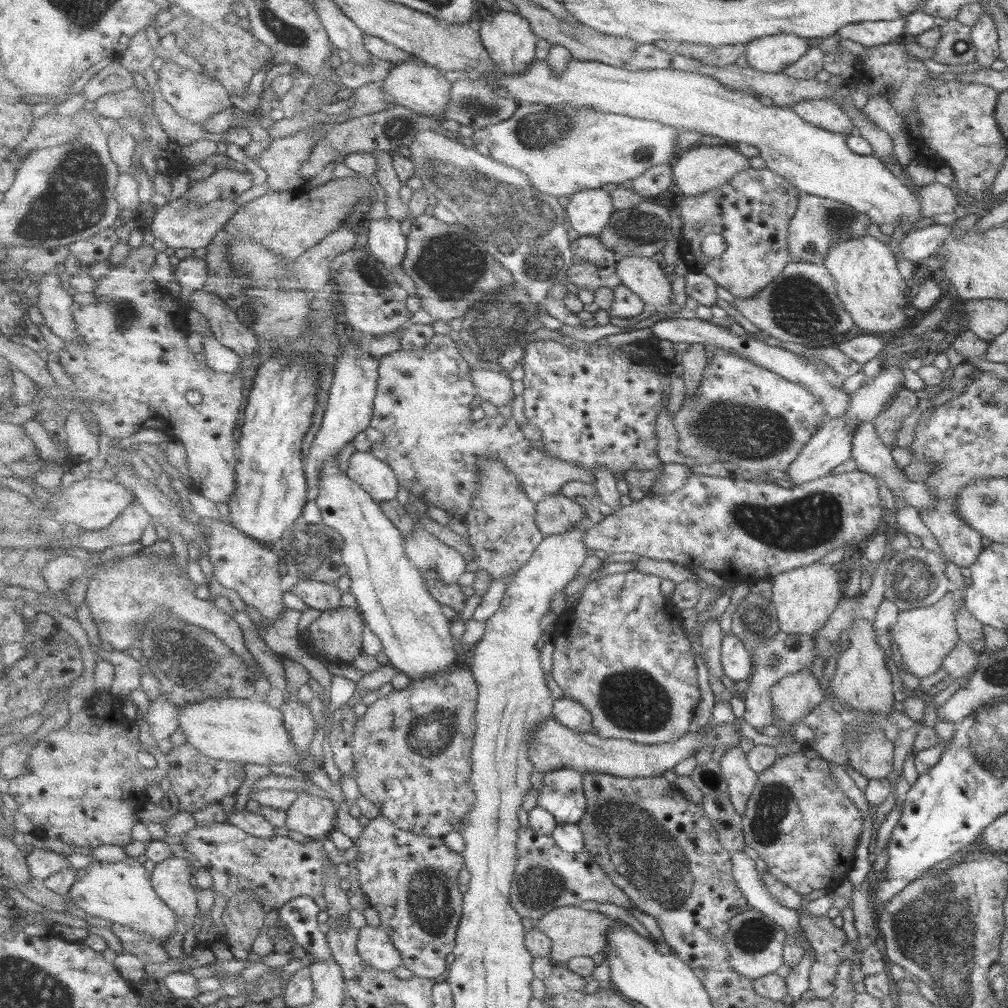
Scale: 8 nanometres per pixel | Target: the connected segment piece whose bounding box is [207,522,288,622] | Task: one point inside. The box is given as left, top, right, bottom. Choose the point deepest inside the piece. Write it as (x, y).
(241, 563)

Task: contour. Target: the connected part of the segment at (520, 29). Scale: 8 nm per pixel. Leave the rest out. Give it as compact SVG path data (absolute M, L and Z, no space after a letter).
M491 8L482 15L481 22L476 26L482 43L496 65L509 76L526 71L537 59L536 50L539 37L533 33L529 20L515 12Z

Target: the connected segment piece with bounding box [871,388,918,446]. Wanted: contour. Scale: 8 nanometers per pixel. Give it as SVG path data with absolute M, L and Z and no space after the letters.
M901 388L896 397L871 421L875 434L885 446L891 446L904 417L917 406L918 398L909 389Z

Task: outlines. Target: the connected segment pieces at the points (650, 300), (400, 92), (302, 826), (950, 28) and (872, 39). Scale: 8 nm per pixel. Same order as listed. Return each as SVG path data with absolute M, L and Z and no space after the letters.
M620 256L616 264L616 273L621 277L622 284L633 289L647 305L653 306L657 312L663 312L665 308L670 309L668 317L689 315L690 313L685 308L675 309L670 307L671 294L673 294L673 286L667 280L667 275L663 274L663 264L657 258L641 258L641 256Z
M419 59L397 61L381 85L382 89L386 90L398 105L411 108L412 112L417 112L422 117L435 118L438 123L447 121L445 112L451 102L452 82L443 76L440 69Z
M300 794L286 813L287 829L317 841L329 839L336 829L338 807L329 798Z
M947 19L943 26L934 26L939 28L941 38L934 45L935 52L931 56L931 60L939 62L939 64L948 64L949 66L963 66L969 64L975 58L975 45L971 43L970 27L960 24L955 19Z
M901 17L889 21L866 21L861 23L850 23L836 33L843 40L855 42L863 47L871 47L881 44L888 44L903 34L906 18Z

